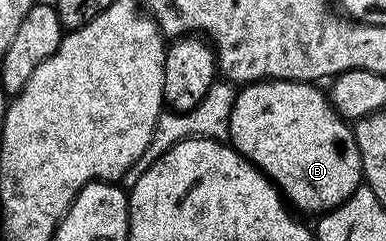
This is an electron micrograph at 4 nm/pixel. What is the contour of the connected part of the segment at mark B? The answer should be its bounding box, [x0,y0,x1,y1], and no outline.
[228,80,363,213]

